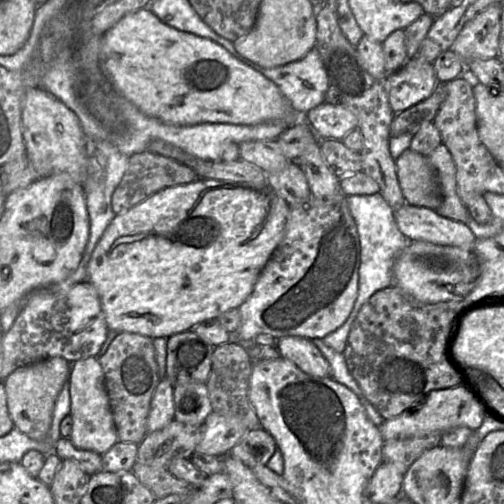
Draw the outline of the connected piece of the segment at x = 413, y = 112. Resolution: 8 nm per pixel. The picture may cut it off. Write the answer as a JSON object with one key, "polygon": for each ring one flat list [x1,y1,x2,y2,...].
{"polygon":[[438,82,429,98,404,112,396,113,390,125,390,137,397,137,406,133,415,135,423,124,433,122,445,98,445,83]]}

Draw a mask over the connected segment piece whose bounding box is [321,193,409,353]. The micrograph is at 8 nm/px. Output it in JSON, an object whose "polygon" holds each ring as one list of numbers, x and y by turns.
{"polygon":[[381,194,350,195,346,197,346,200,349,211,357,226,360,241,358,293,352,311,344,324,321,339,327,346,340,353,343,353,346,348,352,323,356,319,361,307,376,292,395,286,394,264,409,243,396,224,393,209]]}

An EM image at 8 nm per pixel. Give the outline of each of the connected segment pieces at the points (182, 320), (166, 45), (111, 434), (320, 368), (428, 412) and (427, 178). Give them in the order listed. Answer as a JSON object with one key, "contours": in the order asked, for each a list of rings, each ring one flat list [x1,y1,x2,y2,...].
{"contours":[[[198,179,191,183,161,190,128,211,116,215,91,255,86,279,94,285,99,294,108,329,118,333,136,333,152,339,168,338,174,334,188,331,201,322,217,320,221,314,231,309,238,309,251,294,261,271,280,244,289,210,290,206,269,187,256,189,247,184]],[[148,7,141,8,121,18,114,26,108,29,102,36,102,61,103,67,116,89,130,102,132,102,141,112,146,115,160,119,161,121,179,126,191,126,204,123,220,123,234,125,255,125,268,121,280,121,287,128,299,124,307,123,306,114,295,110,289,101,283,96,279,88,261,73,246,66,235,59,226,49,217,43,183,32,163,23]],[[89,357,72,363,69,394,72,431,68,438,79,449,103,455,118,442,118,435,109,406,103,369,97,357]],[[283,336,276,340,281,357,292,361,299,369,314,377,331,377,329,362,311,339]],[[460,386,434,390,414,410,398,417,387,419,378,428,385,440,425,436,433,432,442,433,455,427,468,427,476,431,482,424,484,416,472,395]],[[407,149,395,162,406,203,436,210,442,203,442,194,436,171,427,156]]]}

